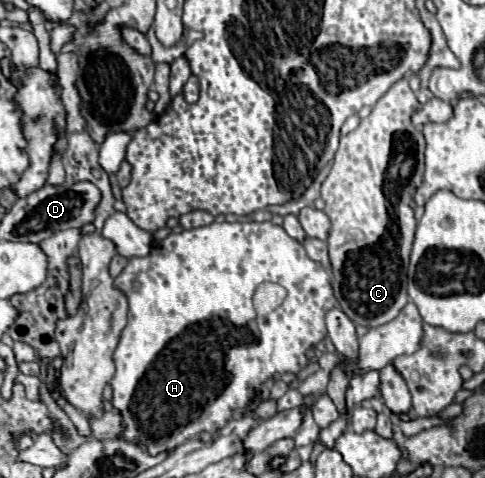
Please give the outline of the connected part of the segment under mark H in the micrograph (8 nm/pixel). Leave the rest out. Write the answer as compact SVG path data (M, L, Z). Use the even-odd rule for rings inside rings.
M212 222L210 226L184 230L180 234L172 232L168 238L158 242L148 256L132 258L128 262L128 266L122 270L122 274L114 280L114 286L118 290L122 290L122 294L126 294L130 310L128 310L128 326L122 330L118 348L114 352L116 374L110 380L110 386L114 390L112 406L122 416L124 430L120 432L120 438L126 440L126 442L134 442L134 444L142 446L142 450L146 450L146 454L154 454L154 456L158 456L160 452L172 452L178 446L182 446L182 442L188 442L190 438L198 438L202 432L214 434L214 432L222 430L222 426L226 426L226 422L232 418L234 410L246 408L250 404L250 390L252 390L252 398L254 398L256 392L260 390L260 386L266 380L270 380L276 372L278 374L282 374L282 372L298 374L308 364L306 350L316 346L316 342L320 342L326 336L324 316L330 308L336 306L334 290L330 286L330 272L324 270L314 260L310 260L304 246L300 242L292 240L284 232L282 226L276 226L272 222L232 222L232 224L230 222ZM262 282L274 282L274 284L284 286L288 290L288 296L284 298L284 302L274 312L270 312L266 316L256 316L254 306L252 306L252 296Z

